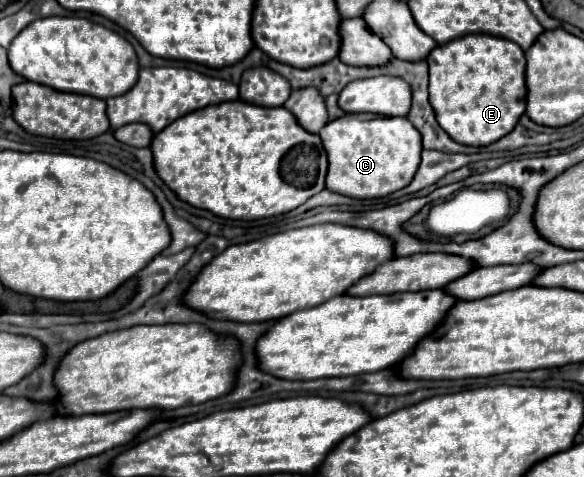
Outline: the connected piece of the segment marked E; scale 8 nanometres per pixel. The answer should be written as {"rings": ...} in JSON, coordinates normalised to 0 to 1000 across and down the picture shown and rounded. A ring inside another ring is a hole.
{"rings":[[[798,73],[750,94],[733,115],[736,220],[753,266],[784,300],[829,308],[870,283],[901,229],[897,107],[846,73]]]}

